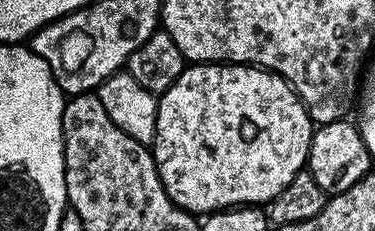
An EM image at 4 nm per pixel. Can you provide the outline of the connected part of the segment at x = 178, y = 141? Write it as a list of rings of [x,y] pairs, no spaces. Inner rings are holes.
[[[219,62],[217,64],[191,63],[182,73],[180,78],[168,90],[158,96],[158,113],[156,114],[156,134],[152,151],[154,160],[158,163],[158,177],[172,202],[180,206],[185,212],[195,214],[209,214],[221,212],[223,208],[236,208],[239,206],[265,206],[269,204],[292,178],[296,178],[298,172],[307,167],[310,158],[310,140],[314,136],[315,125],[306,113],[306,107],[302,100],[294,93],[294,89],[284,77],[277,76],[275,72],[268,72],[264,68],[251,66],[249,64],[228,64]]]

